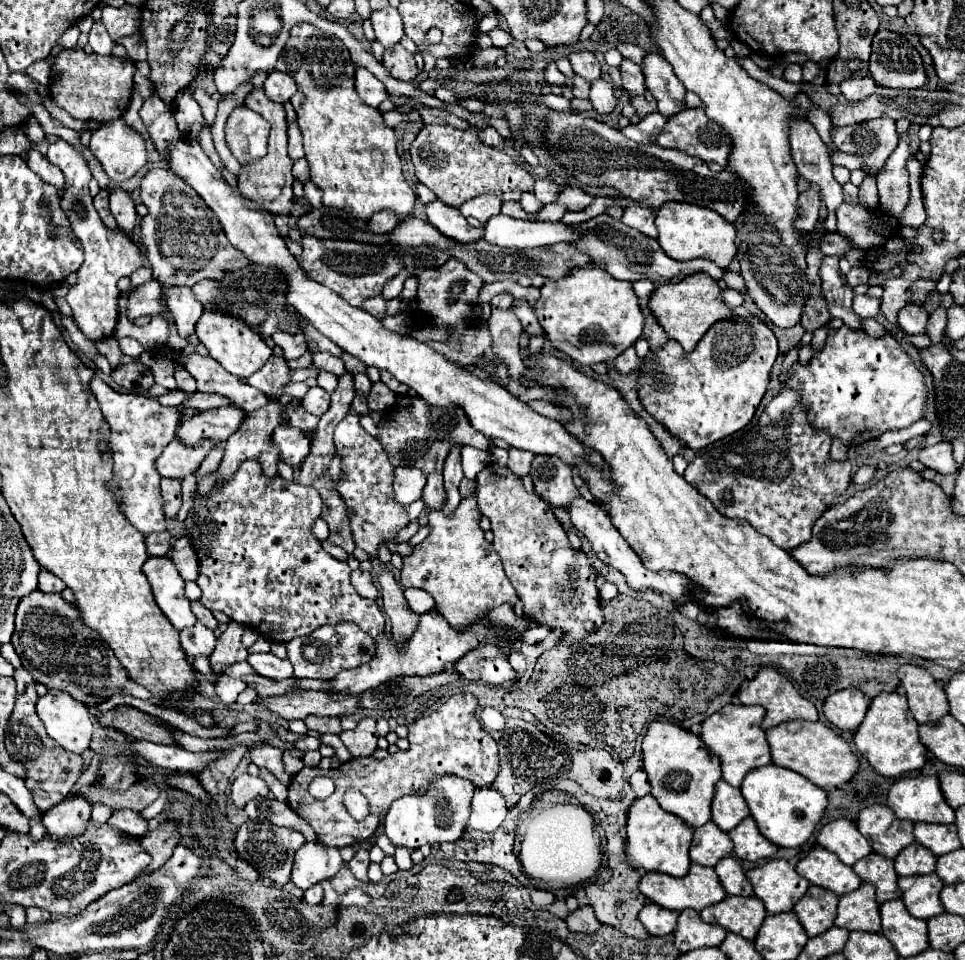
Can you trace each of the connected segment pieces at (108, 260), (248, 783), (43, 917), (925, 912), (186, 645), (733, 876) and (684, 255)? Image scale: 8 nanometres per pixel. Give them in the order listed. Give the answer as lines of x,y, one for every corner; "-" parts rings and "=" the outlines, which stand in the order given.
62,139
54,145
48,147
48,155
50,163
58,165
60,171
66,177
66,187
64,187
64,195
60,201
60,207
64,209
70,227
74,231
74,235
80,239
82,249
84,249
84,263
78,271
78,283
70,287
66,301
72,309
72,317
76,327
92,341
104,341
114,337
116,333
116,323
118,323
118,301
122,297
122,291
118,289
118,279
124,275
134,273
136,269
140,269
144,265
144,255
142,255
142,247
132,239
132,235
116,229
116,231
108,231
108,227
104,227
98,211
92,205
92,195
88,191
88,181
90,181
90,169
86,165
86,161
82,159
82,155
70,147
68,143
64,143
=
244,773
244,775
238,775
234,781
234,785
230,789
230,801
236,809
242,809
250,799
262,797
268,793
270,793
270,789
260,777
252,777
252,775
=
28,909
26,911
26,923
28,925
36,925
36,923
46,923
50,921
50,913
44,913
40,909
=
936,873
918,875
918,877
900,877
898,887
902,889
902,901
912,917
930,919
944,913
944,907
938,899
944,883
=
196,621
196,625
180,631
180,643
188,657
210,655
216,647
216,635
206,625
=
734,857
720,859
714,869
716,869
720,883
728,895
744,895
744,897
752,895
752,885
746,879
744,869
740,867
740,863
=
668,201
656,213
656,229
658,229
660,247
664,249
666,255
670,255
676,261
690,261
690,259
702,257
716,263
718,267
728,269
732,257
736,255
734,225
728,223
722,215
716,215
716,211
708,207

